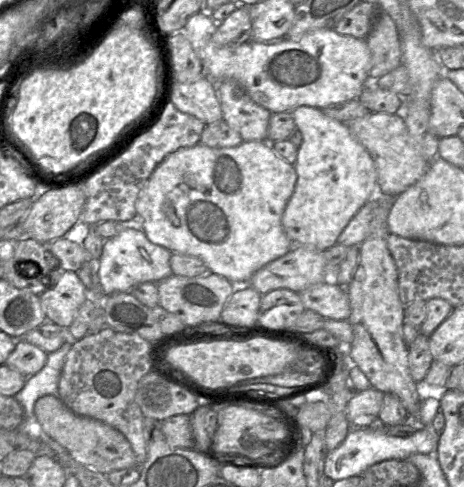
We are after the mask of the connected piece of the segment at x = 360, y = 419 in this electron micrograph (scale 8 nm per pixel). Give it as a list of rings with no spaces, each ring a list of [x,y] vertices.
[[[372,387],[356,392],[346,407],[346,417],[351,428],[366,428],[380,422],[378,418],[383,399],[384,393]]]

